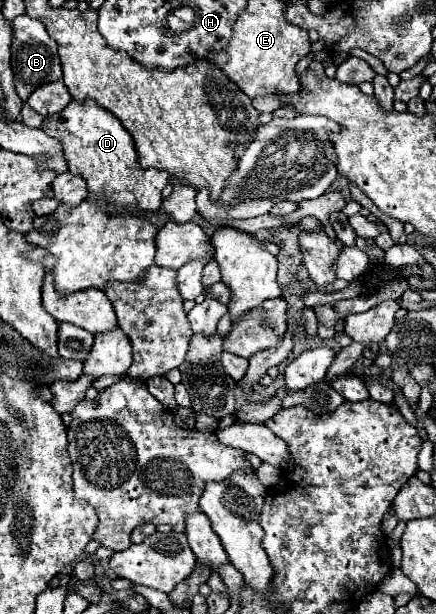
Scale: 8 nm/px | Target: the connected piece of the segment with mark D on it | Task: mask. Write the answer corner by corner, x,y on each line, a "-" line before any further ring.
84,99
82,103
70,101
60,113
44,119
42,131
60,143
68,171
84,177
90,193
96,193
118,207
138,207
144,211
160,209
162,189
166,187
170,173
142,169
132,135
94,99

